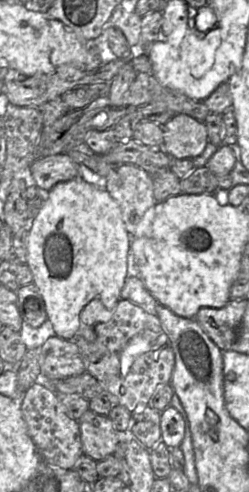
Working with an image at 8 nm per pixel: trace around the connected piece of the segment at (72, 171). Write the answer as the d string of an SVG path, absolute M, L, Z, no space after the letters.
M67 154L37 158L30 166L31 183L48 192L59 182L80 176L80 167Z

